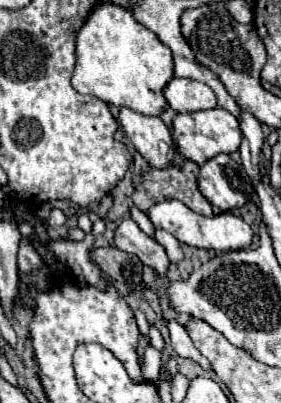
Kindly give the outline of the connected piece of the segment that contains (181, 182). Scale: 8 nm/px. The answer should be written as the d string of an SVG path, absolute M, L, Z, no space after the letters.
M183 161L181 165L177 163L171 163L169 167L165 169L155 169L155 167L149 167L143 177L141 177L141 183L135 187L131 199L135 203L135 207L139 211L145 213L145 209L151 209L157 201L169 201L169 199L177 199L185 205L189 205L189 209L193 209L195 213L201 213L205 217L213 217L213 207L209 205L209 201L199 193L197 189L197 175L199 175L199 167L193 163L193 161Z

